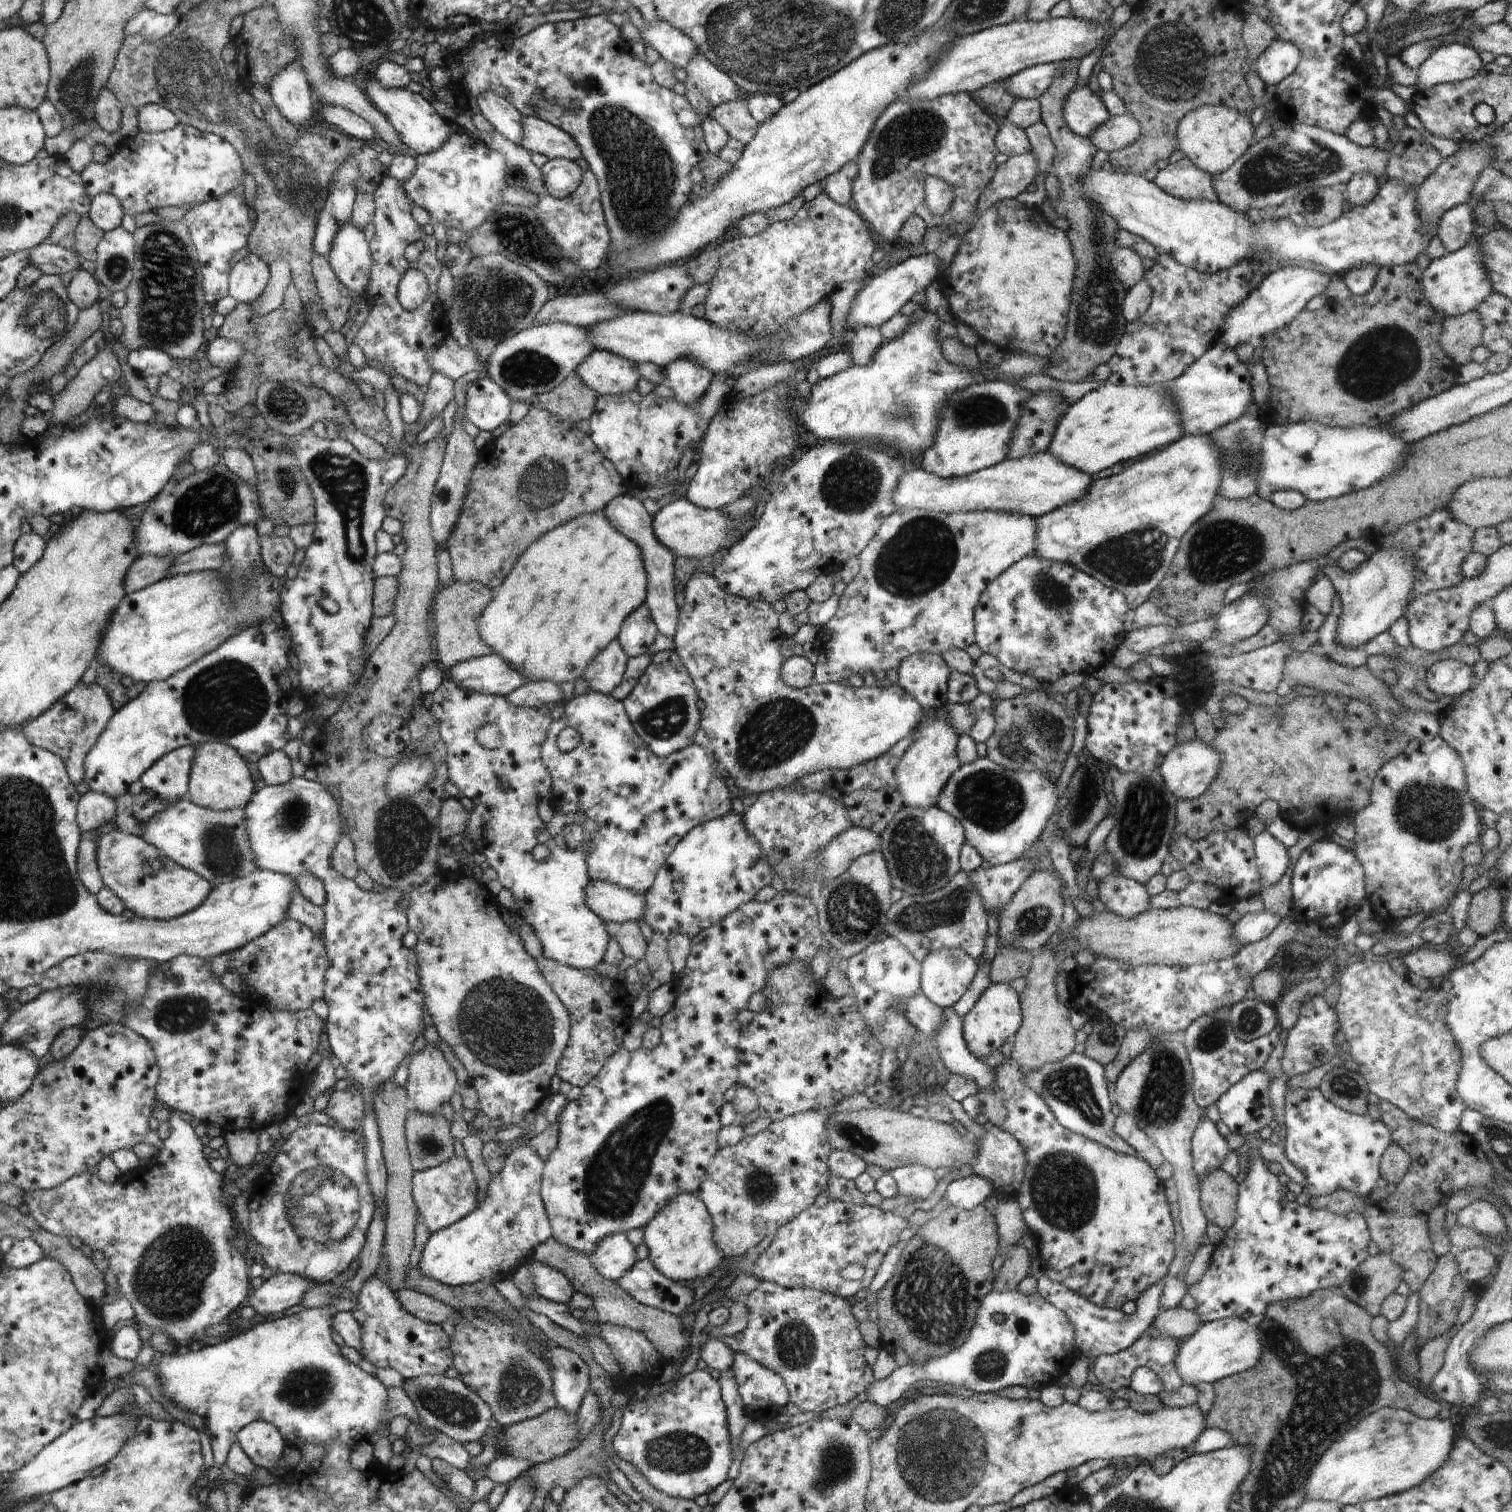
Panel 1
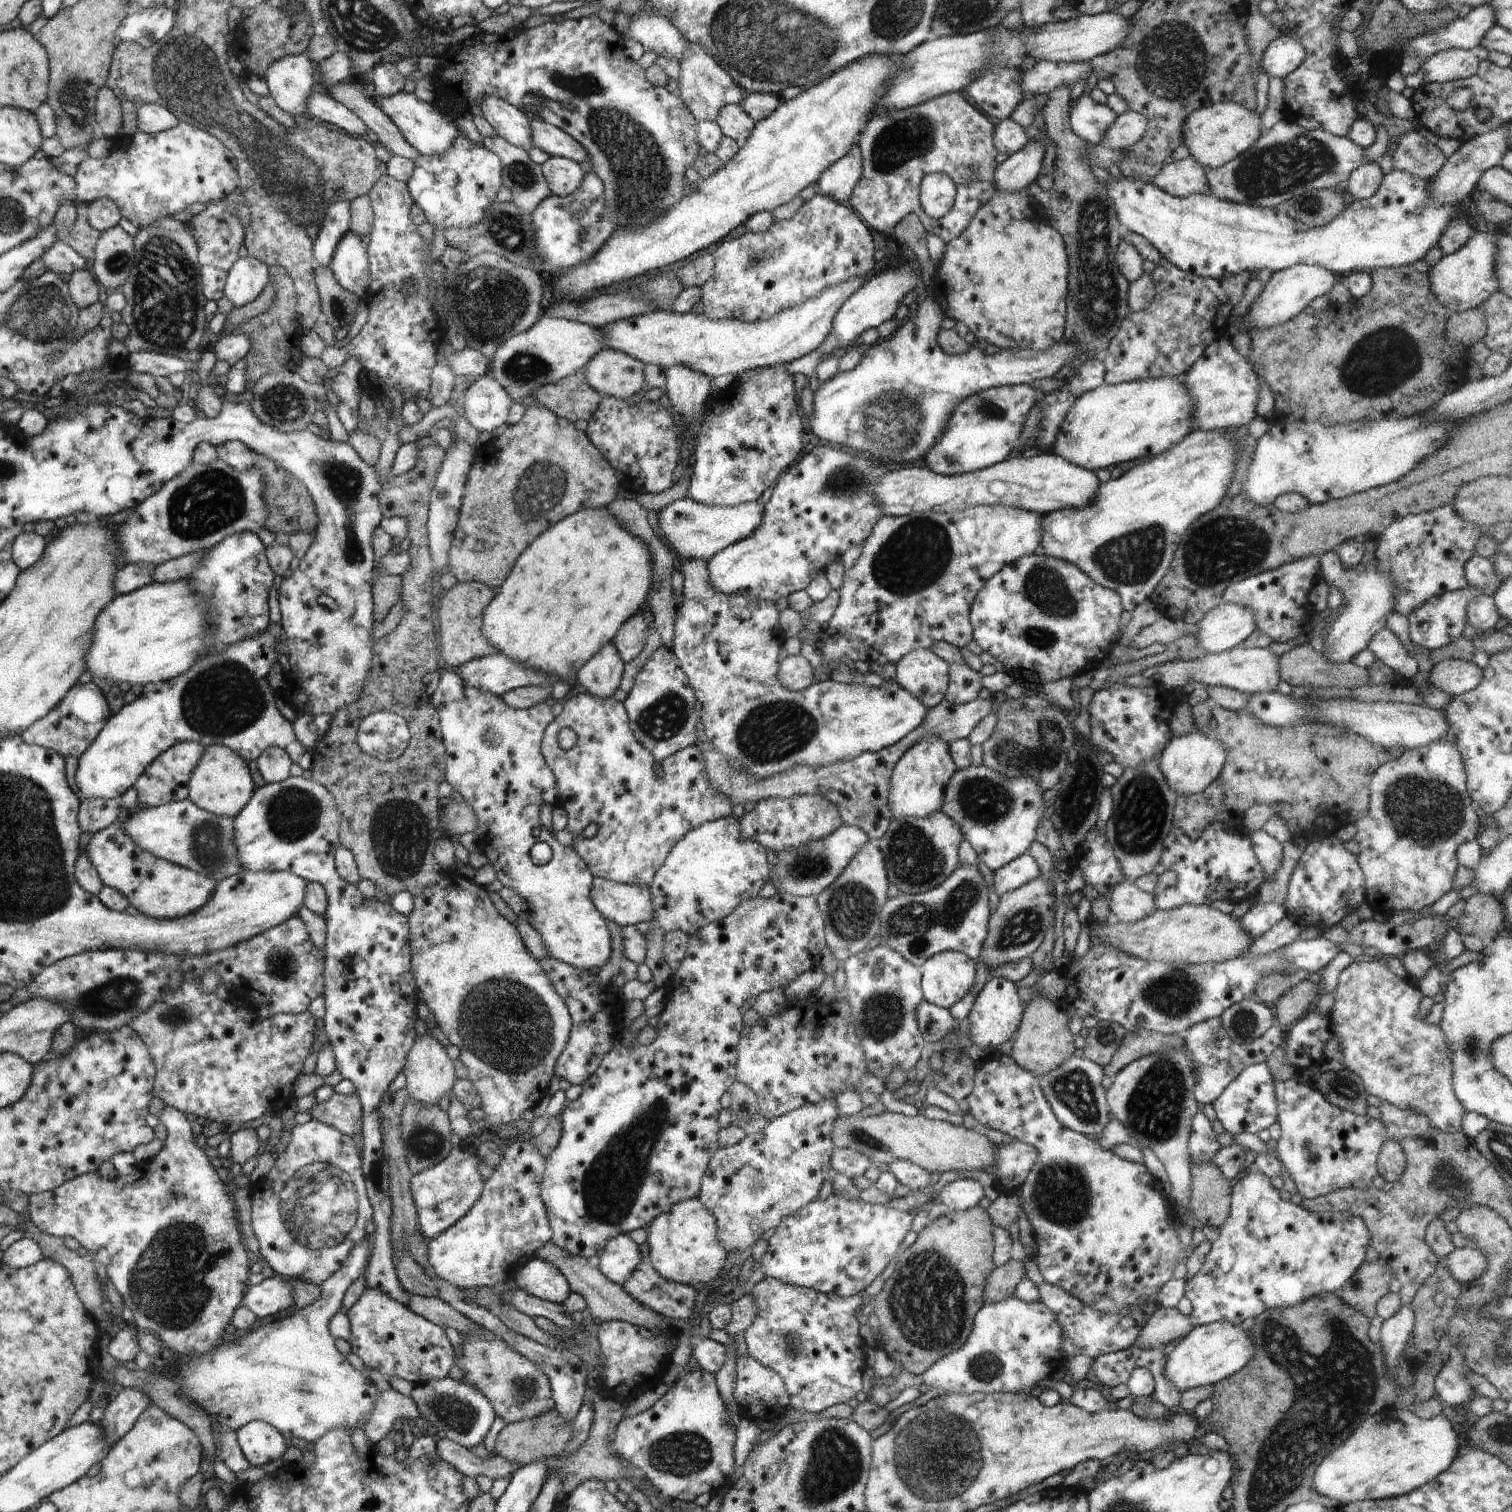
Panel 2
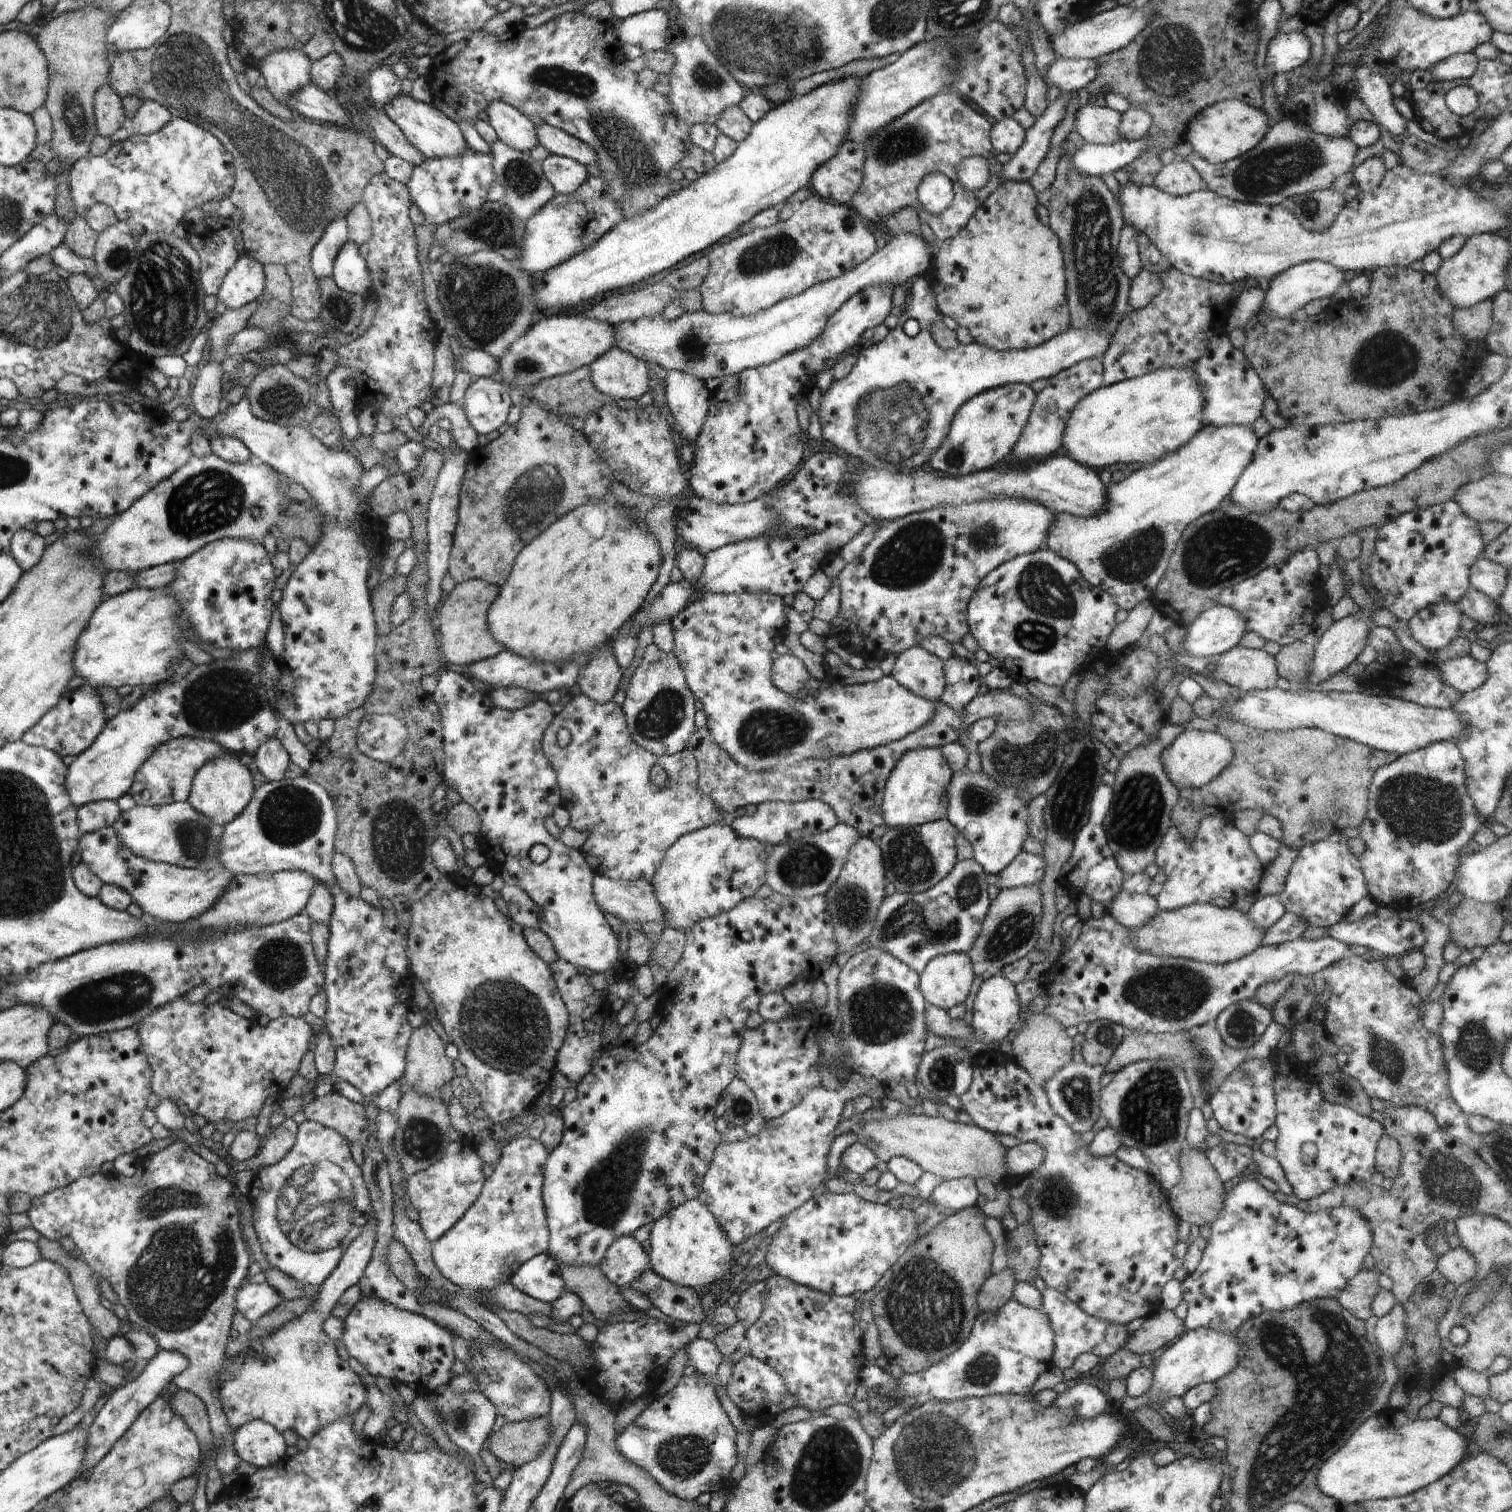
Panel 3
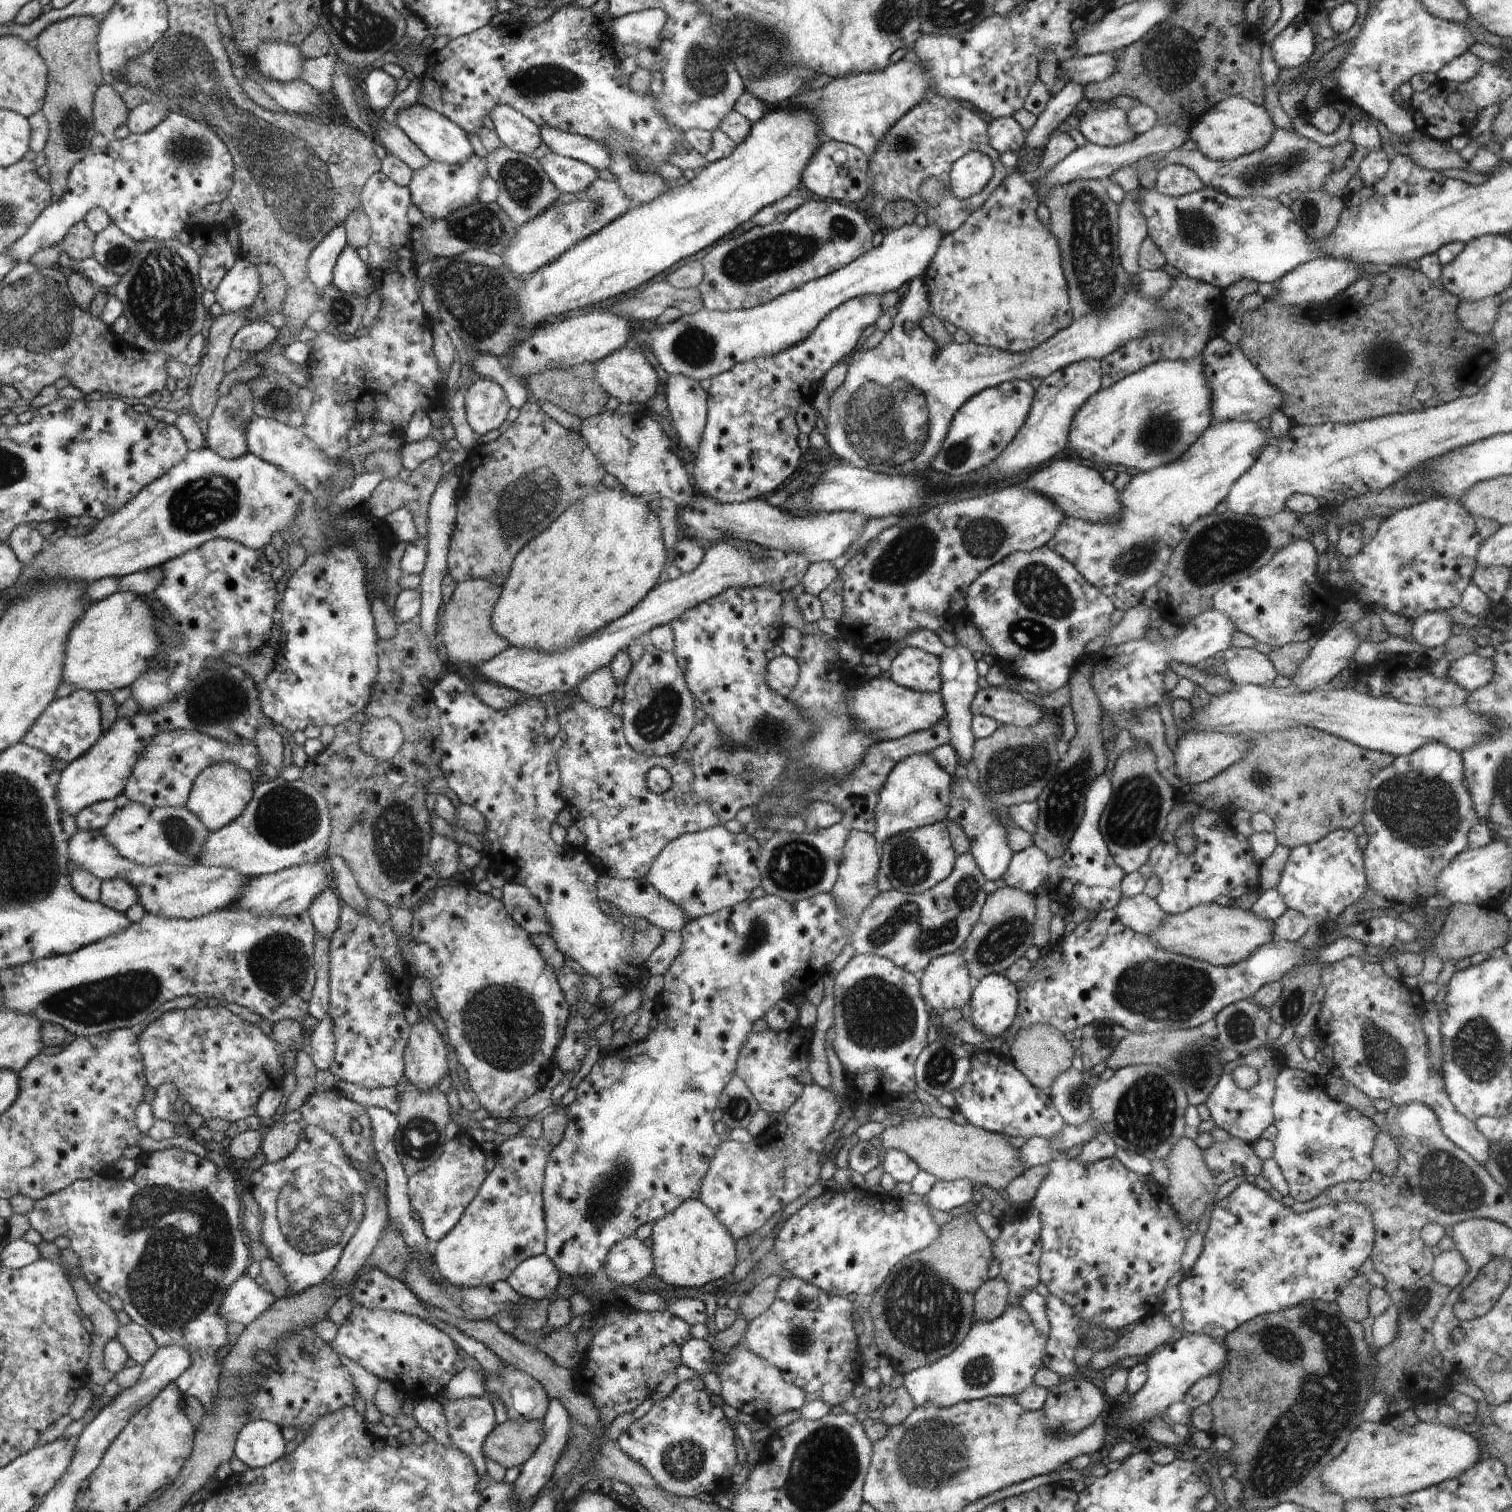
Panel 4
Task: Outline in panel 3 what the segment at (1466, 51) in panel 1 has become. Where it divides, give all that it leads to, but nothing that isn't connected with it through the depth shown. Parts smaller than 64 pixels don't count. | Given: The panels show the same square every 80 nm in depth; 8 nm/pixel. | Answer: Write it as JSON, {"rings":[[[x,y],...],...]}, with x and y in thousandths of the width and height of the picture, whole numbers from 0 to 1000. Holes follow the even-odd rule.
{"rings":[[[974,34],[966,35],[956,40],[954,40],[952,42],[947,44],[946,52],[948,54],[967,54],[973,52],[976,48],[978,39]]]}

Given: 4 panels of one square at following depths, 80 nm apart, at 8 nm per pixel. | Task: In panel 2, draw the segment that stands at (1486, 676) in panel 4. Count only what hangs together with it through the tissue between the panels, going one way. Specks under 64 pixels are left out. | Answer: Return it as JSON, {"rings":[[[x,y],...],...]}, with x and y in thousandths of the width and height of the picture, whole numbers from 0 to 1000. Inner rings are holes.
{"rings":[[[960,436],[948,440],[945,451],[962,461],[977,455],[980,450],[980,447],[981,442],[978,442],[975,438]]]}

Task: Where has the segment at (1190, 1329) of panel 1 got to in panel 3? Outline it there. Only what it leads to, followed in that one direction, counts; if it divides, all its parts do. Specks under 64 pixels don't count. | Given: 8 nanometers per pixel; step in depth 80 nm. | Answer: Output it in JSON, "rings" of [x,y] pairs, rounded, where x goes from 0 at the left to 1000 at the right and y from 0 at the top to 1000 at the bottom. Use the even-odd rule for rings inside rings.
{"rings":[[[767,865],[758,871],[751,881],[745,884],[742,892],[747,893],[750,896],[763,896],[765,893],[772,890],[775,886],[778,886],[783,880],[783,874],[776,867]]]}

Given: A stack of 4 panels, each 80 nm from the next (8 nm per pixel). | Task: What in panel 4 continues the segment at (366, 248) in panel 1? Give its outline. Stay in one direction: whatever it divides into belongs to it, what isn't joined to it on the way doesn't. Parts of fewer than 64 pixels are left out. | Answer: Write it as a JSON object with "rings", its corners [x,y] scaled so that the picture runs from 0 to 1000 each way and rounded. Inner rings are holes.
{"rings":[[[229,163],[221,179],[221,188],[226,193],[243,196],[249,191],[244,177],[233,163]]]}

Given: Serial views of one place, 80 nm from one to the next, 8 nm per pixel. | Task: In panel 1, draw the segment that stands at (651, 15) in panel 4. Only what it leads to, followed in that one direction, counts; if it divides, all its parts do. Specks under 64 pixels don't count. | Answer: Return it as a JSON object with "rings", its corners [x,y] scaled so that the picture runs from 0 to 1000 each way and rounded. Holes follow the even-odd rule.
{"rings":[[[439,13],[431,17],[427,16],[427,18],[427,20],[424,22],[423,26],[426,25],[426,28],[430,29],[431,32],[435,34],[438,39],[444,42],[446,45],[454,45],[454,43],[462,36],[460,28],[447,18],[439,15]]]}

